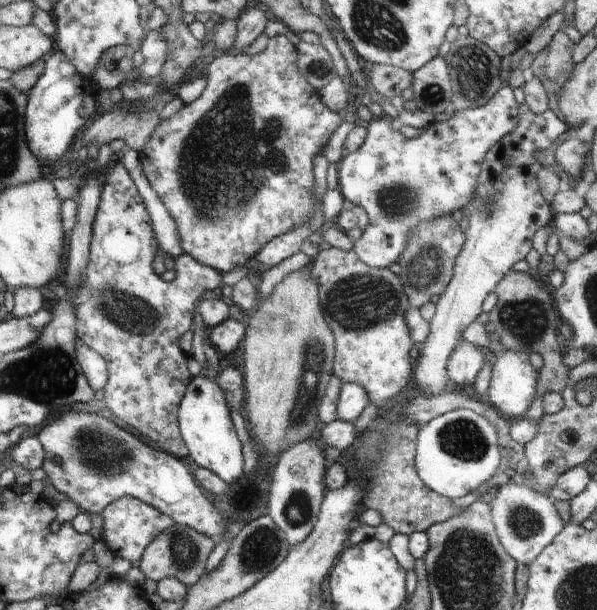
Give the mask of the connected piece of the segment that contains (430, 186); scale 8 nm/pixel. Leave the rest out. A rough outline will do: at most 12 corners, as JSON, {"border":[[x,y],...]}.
{"border":[[507,86],[413,138],[386,115],[338,187],[369,217],[358,257],[388,269],[419,224],[468,207],[517,126]]}

